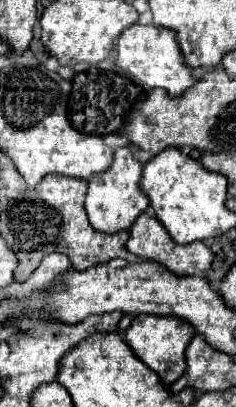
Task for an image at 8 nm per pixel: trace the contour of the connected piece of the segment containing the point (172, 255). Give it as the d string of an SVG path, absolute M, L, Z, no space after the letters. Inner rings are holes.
M143 212L135 220L135 224L131 226L129 240L127 240L125 246L127 246L129 252L133 252L137 256L143 256L143 258L149 258L149 260L155 260L155 262L167 266L177 276L193 276L193 274L205 272L205 270L211 268L211 262L213 262L211 250L201 240L191 242L191 244L175 244L171 240L171 236L167 234L167 230L163 228L163 224L155 216L149 216L147 212Z

